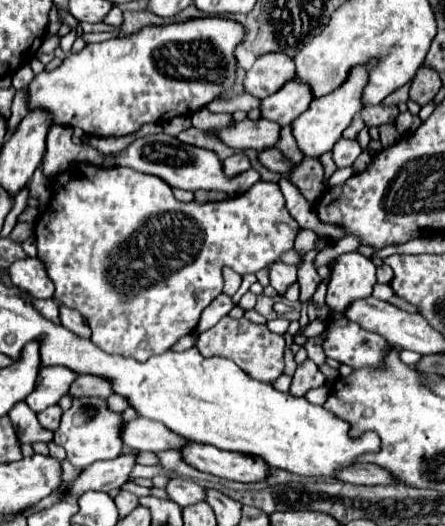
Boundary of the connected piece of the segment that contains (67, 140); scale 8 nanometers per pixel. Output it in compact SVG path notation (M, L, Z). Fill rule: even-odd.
M53 125L47 135L47 151L43 157L43 173L45 177L59 175L75 163L89 163L97 167L105 167L107 155L97 151L91 145L75 145L71 141L73 129L65 125Z

